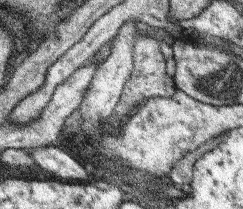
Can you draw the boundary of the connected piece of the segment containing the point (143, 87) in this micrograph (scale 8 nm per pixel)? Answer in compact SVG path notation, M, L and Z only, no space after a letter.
M137 36L133 45L132 75L125 80L117 106L113 107L110 115L117 121L127 113L127 109L142 104L143 99L169 97L175 91L173 81L165 73L157 41L149 36Z

